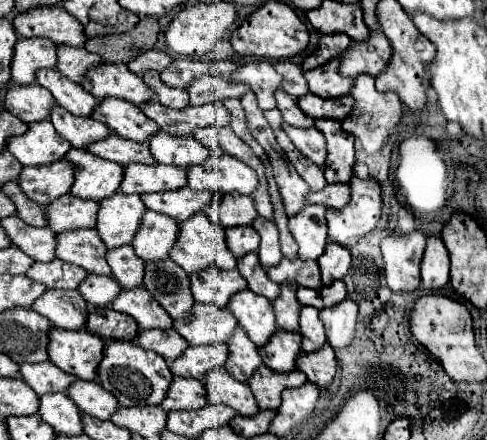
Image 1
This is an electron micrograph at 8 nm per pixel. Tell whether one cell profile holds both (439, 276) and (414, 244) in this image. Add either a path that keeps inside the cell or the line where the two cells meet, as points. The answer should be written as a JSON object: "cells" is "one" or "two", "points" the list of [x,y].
{"cells":"two","points":[[421,286],[421,261],[425,252],[427,236]]}

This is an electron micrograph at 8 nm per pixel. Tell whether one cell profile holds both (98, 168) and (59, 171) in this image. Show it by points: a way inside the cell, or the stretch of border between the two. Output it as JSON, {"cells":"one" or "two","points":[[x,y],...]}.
{"cells":"two","points":[[65,158],[71,164],[71,167],[73,167],[75,174],[70,194]]}

